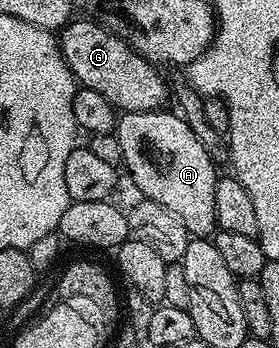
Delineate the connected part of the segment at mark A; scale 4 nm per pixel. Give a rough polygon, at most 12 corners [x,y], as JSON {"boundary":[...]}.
{"boundary":[[165,108],[122,113],[124,169],[190,235],[217,225],[219,167]]}

